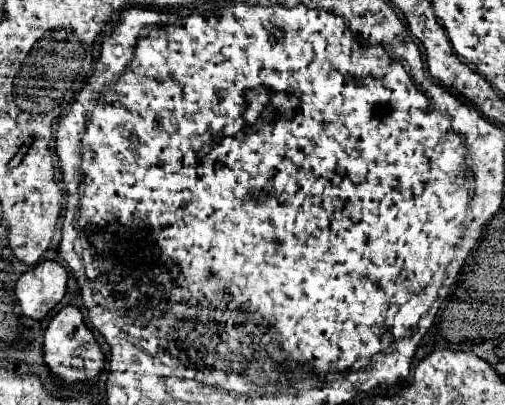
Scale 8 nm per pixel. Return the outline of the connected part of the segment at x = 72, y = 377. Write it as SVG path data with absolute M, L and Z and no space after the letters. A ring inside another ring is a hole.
M74 306L62 308L48 324L46 334L44 334L44 364L50 368L50 374L62 384L62 386L72 386L76 382L88 382L94 376L100 374L104 366L104 356L100 350L100 344L96 342L96 336L88 330L88 326L82 320L82 312ZM80 346L88 346L86 350L78 350Z

